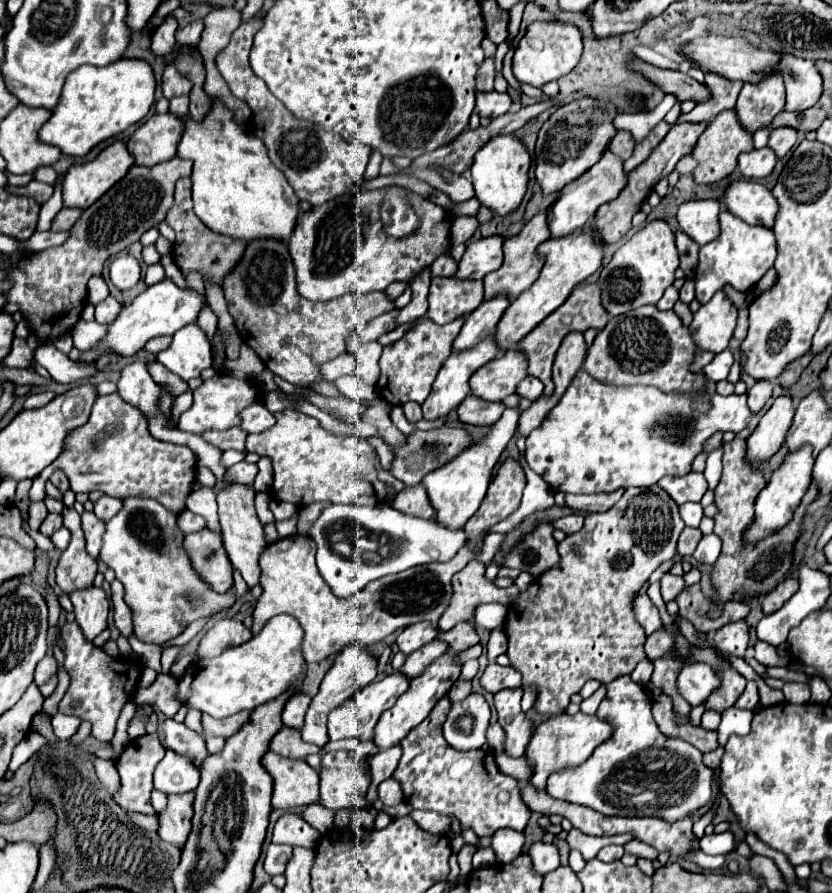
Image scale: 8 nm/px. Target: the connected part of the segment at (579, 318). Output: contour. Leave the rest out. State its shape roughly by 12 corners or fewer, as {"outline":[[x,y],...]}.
{"outline":[[597,283],[569,299],[513,349],[553,393],[551,361],[565,335],[609,321]]}

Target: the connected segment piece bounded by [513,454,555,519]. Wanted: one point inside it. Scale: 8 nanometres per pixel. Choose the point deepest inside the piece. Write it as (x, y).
(538, 495)

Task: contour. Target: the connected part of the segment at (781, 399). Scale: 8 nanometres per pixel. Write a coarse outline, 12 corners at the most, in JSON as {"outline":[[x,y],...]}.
{"outline":[[779,395],[747,439],[749,463],[775,455],[793,421],[791,395]]}

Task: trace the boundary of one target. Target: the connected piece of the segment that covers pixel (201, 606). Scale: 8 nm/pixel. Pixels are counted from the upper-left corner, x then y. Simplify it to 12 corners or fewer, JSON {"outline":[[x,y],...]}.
{"outline":[[123,499],[99,559],[161,645],[233,607],[199,579],[177,513]]}

